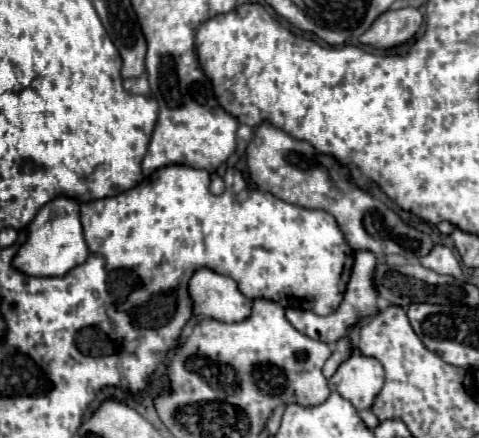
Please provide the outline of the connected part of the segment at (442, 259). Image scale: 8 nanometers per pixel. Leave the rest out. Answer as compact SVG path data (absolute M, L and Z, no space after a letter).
M434 245L432 251L420 259L420 265L424 265L426 269L432 269L436 273L442 275L450 275L450 277L460 277L462 269L458 259L454 257L452 249L448 249L446 245Z

